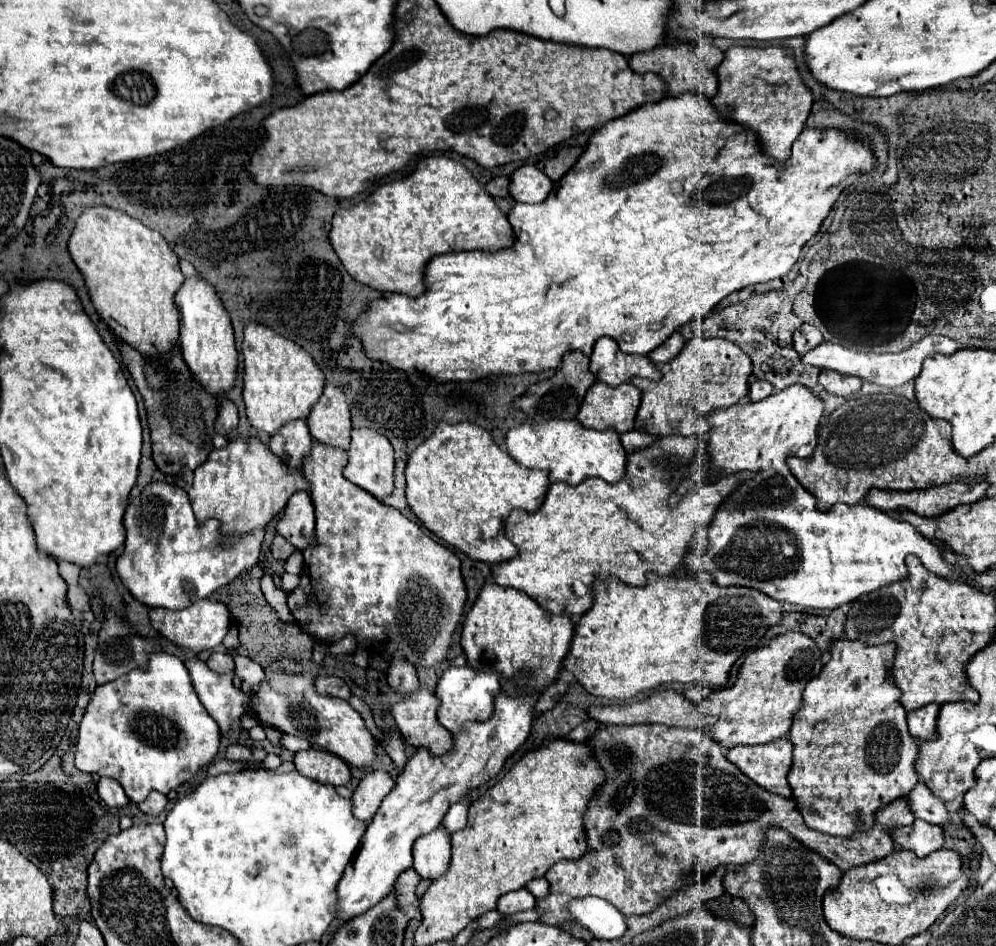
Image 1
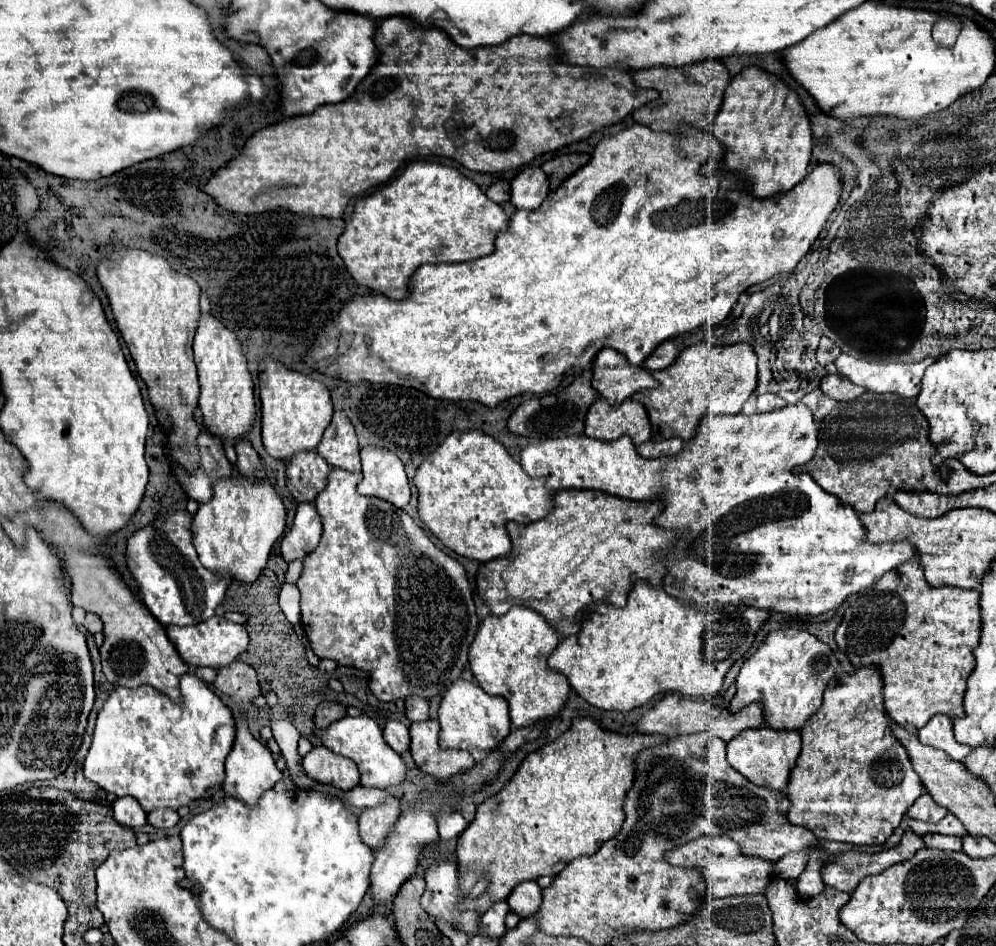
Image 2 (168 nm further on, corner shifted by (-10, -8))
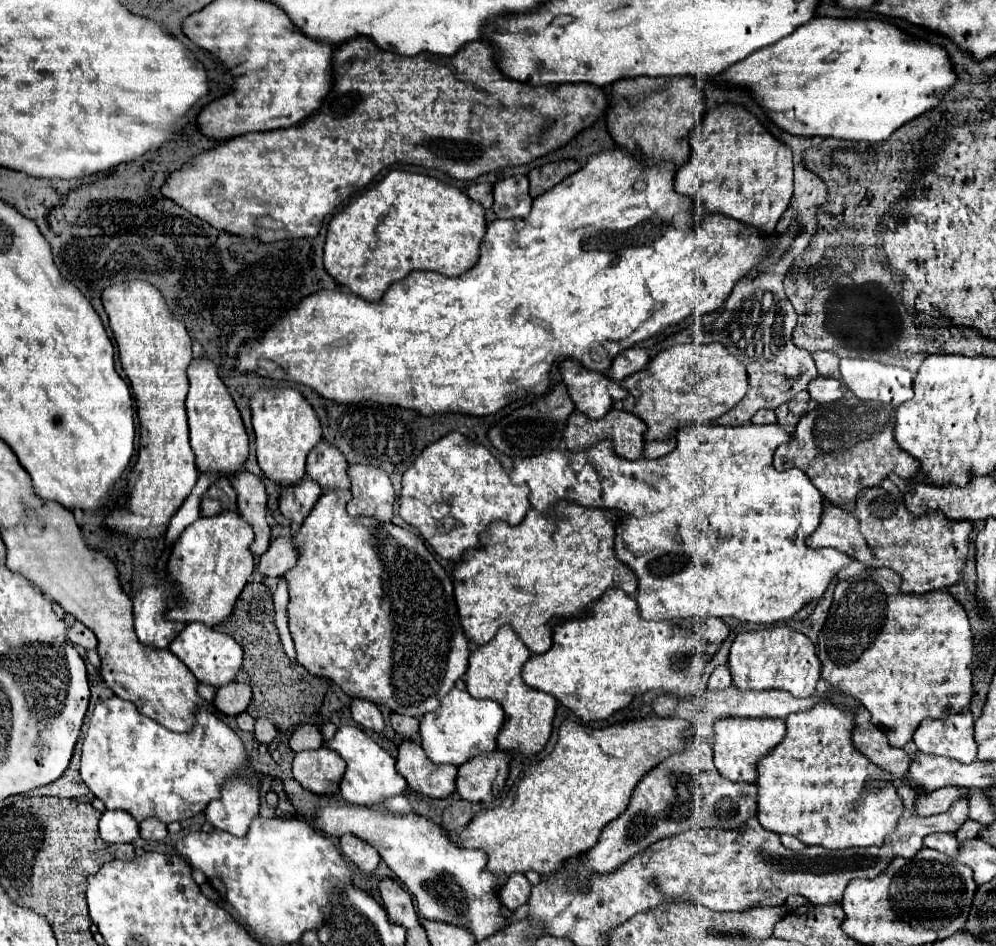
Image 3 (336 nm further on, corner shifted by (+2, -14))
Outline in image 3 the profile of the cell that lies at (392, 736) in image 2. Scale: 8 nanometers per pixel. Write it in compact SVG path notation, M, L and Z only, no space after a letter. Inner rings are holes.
M355 697L355 699L351 699L349 709L351 709L351 717L359 725L363 725L367 729L373 729L375 733L383 733L383 715L381 715L381 711L377 709L375 703Z

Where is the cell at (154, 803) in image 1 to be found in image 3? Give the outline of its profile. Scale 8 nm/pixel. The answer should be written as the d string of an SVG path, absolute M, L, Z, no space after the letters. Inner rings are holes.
M145 819L139 823L139 833L147 841L161 841L167 837L167 825L161 823L159 819Z

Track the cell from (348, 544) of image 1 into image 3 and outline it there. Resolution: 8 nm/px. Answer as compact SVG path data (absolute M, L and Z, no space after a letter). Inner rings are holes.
M327 491L321 495L317 505L313 507L311 515L305 519L301 529L293 535L293 545L297 547L299 559L293 569L285 573L287 585L289 585L289 603L287 603L287 619L289 619L289 631L295 643L295 659L299 665L303 665L311 675L327 677L333 683L337 683L349 697L363 697L377 705L389 707L393 713L403 713L409 717L423 717L429 711L435 711L439 707L439 701L453 689L455 681L465 675L467 661L469 661L469 641L463 635L455 597L453 597L453 581L445 573L445 569L435 561L435 557L429 553L425 543L411 531L401 529L393 523L381 523L369 517L349 517L347 513L347 501L351 493L349 491Z

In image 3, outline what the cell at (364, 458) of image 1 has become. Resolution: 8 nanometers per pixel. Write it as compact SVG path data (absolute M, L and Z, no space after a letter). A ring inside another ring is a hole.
M371 465L349 467L353 499L347 503L351 517L375 517L377 521L391 521L395 491L383 469Z

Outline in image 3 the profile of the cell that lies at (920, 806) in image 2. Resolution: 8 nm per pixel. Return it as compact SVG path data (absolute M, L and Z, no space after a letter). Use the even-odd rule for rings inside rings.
M941 787L929 795L919 795L917 799L917 815L927 817L927 815L937 815L945 813L959 795L969 795L969 789L965 787Z

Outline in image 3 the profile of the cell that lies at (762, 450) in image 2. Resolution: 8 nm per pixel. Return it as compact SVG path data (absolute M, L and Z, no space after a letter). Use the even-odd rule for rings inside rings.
M689 425L685 429L677 431L677 447L659 457L659 459L637 459L637 461L629 461L623 459L619 455L615 455L615 451L611 449L609 441L599 441L595 447L591 449L581 449L577 453L571 451L549 451L545 455L539 457L531 457L531 459L523 459L521 463L515 465L515 477L513 481L519 483L527 483L531 489L531 505L547 515L553 517L553 511L549 511L549 507L553 507L557 501L569 501L569 503L577 503L581 507L587 509L615 509L621 513L621 517L617 519L617 527L615 527L615 553L621 559L621 563L625 563L631 571L635 571L637 575L637 605L639 605L639 613L643 619L647 621L663 621L663 619L707 619L707 617L717 617L717 619L729 619L735 617L739 621L749 621L749 623L757 623L757 625L769 625L769 623L777 623L783 619L793 617L803 605L807 605L809 601L817 601L819 597L823 597L823 591L827 589L829 581L839 573L841 567L845 567L851 557L835 551L835 549L809 549L805 545L805 537L811 535L819 521L821 521L821 511L823 511L823 495L815 489L815 485L803 475L803 471L799 469L789 469L789 471L777 471L773 467L773 455L775 449L783 443L789 443L791 435L785 433L779 425L739 425L739 427L723 427L723 425Z

